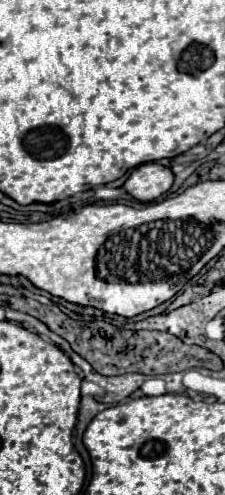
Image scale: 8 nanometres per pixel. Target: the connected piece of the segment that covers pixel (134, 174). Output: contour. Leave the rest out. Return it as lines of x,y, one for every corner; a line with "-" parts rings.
144,163
130,171
126,183
122,185
138,201
154,201
172,187
174,175
168,167
158,163

